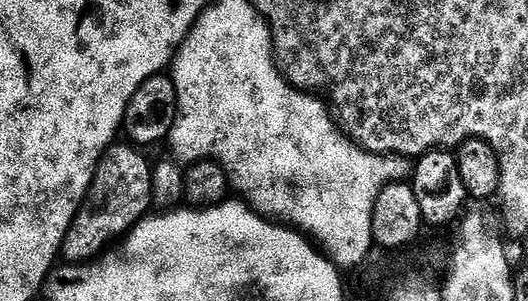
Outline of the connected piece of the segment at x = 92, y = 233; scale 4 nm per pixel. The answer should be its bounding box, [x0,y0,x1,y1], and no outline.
[60,142,154,261]

